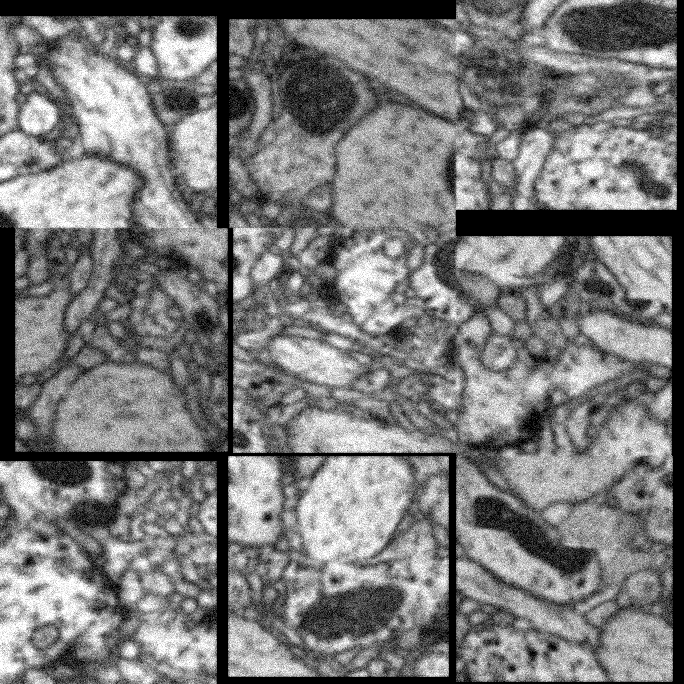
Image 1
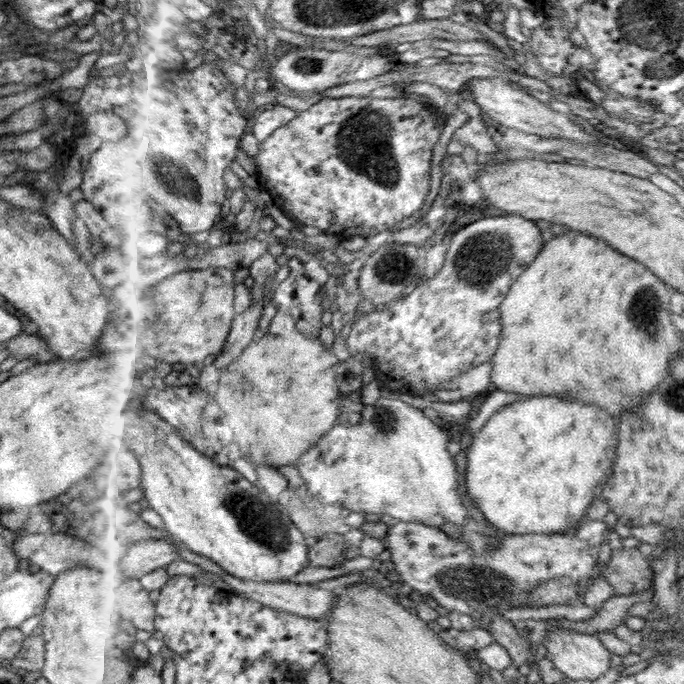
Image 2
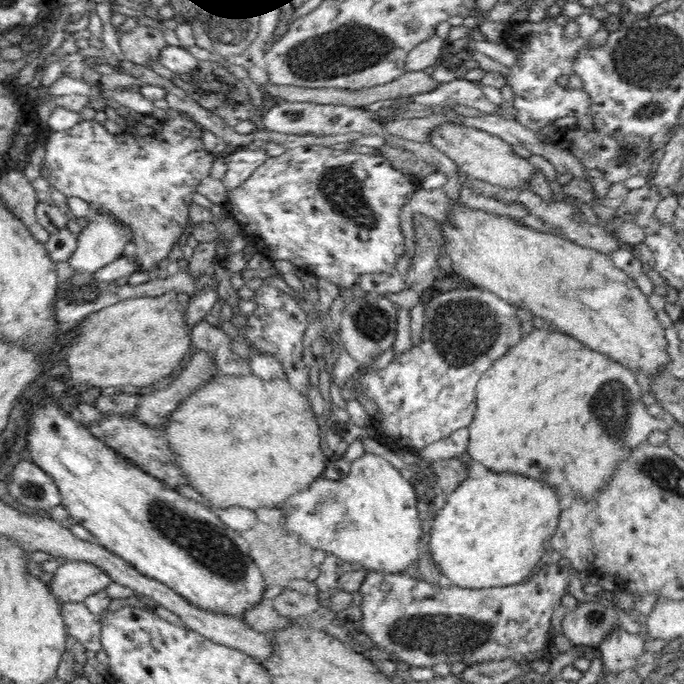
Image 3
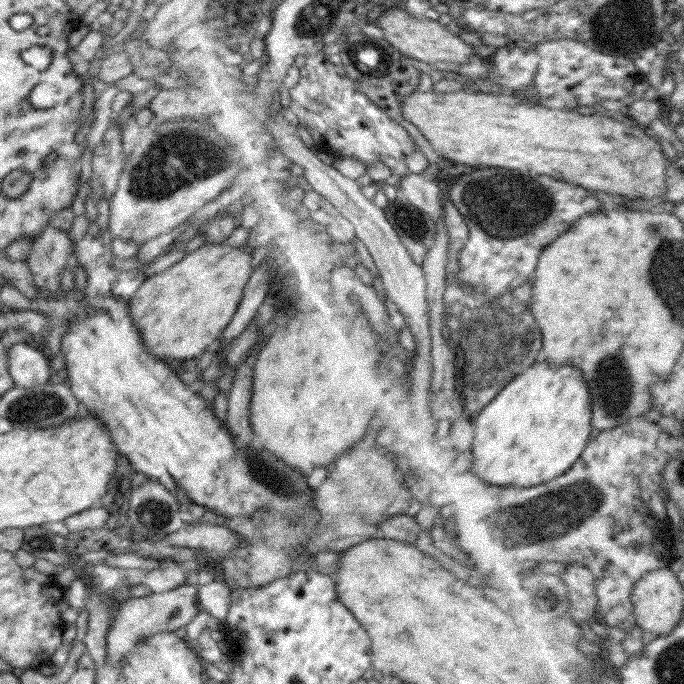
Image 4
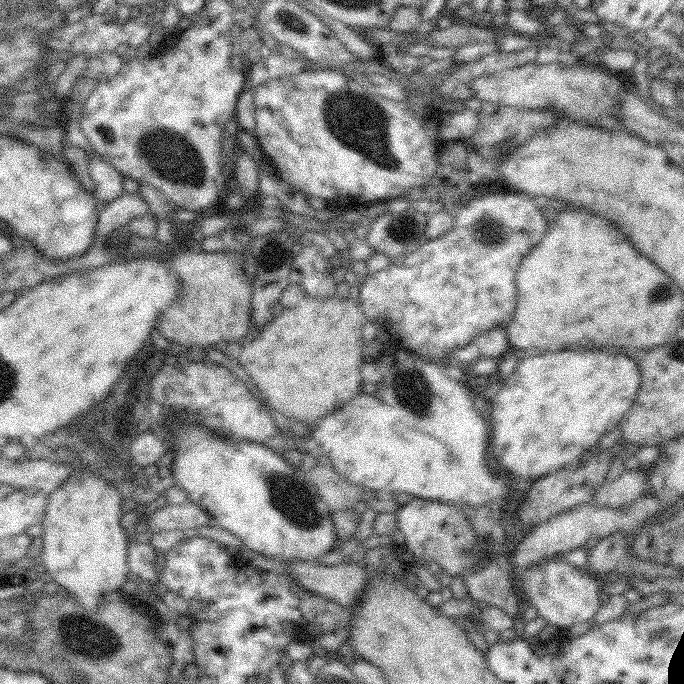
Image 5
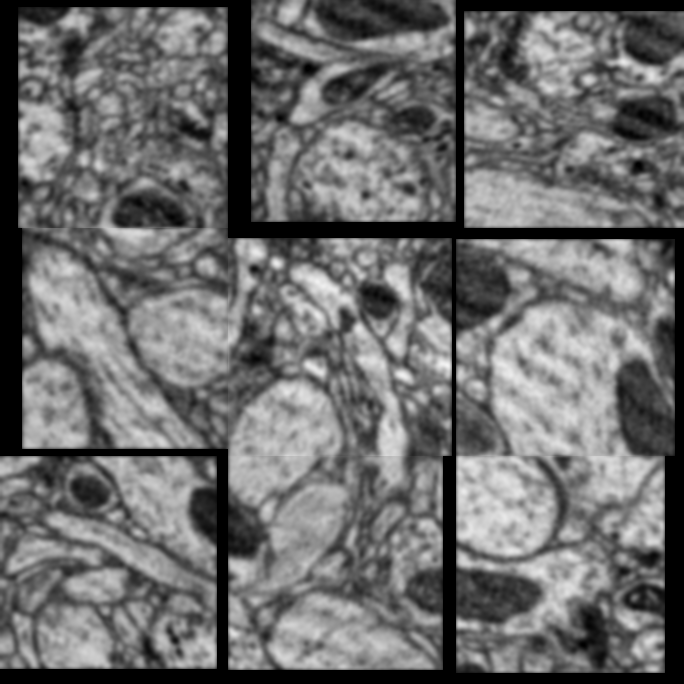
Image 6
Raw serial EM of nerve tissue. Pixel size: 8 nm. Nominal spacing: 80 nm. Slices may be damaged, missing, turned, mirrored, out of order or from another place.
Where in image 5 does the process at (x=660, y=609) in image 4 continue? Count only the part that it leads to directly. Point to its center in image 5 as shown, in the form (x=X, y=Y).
(x=560, y=595)

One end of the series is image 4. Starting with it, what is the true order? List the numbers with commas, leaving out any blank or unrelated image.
4, 6, 1, 3, 2, 5

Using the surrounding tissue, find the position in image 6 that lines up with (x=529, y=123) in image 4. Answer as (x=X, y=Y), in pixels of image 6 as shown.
(x=530, y=198)

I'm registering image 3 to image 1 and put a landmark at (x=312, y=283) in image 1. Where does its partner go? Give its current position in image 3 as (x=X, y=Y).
(x=475, y=62)

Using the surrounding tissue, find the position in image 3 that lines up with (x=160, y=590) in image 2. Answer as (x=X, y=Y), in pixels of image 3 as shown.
(x=107, y=610)

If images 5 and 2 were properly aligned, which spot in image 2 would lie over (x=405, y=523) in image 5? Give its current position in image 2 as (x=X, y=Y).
(x=390, y=547)

